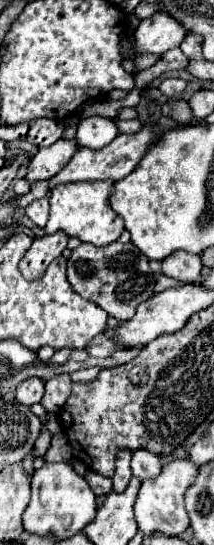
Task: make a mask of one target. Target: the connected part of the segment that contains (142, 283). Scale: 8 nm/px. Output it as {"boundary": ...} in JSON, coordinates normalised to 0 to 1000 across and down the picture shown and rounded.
{"boundary":[[[528,442],[528,450],[491,453],[379,446],[360,457],[341,457],[313,479],[313,512],[388,549],[453,556],[509,574],[509,582],[537,582],[556,589],[603,589],[631,578],[640,563],[715,545],[724,523],[724,508],[696,494],[696,475],[612,442]]]}

